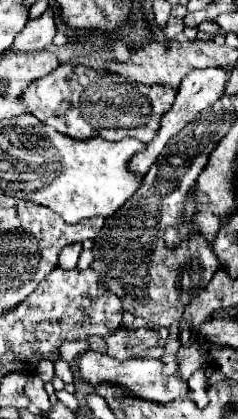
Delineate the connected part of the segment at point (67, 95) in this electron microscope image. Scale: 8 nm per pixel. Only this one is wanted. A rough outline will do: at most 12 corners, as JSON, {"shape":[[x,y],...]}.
{"shape":[[61,64],[21,104],[75,140],[149,142],[175,90]]}

